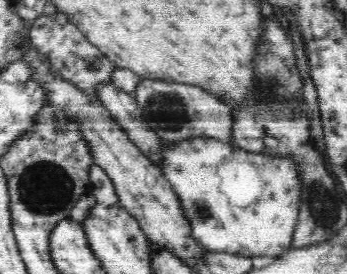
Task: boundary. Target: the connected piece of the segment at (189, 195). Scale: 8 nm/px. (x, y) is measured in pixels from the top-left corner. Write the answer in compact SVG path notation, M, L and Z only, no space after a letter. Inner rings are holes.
M192 140L191 143L169 145L167 167L162 171L172 181L173 188L185 205L192 220L193 236L209 251L233 252L247 256L275 256L293 248L298 223L297 174L285 159L264 158L242 151L237 146L225 146L215 140Z

